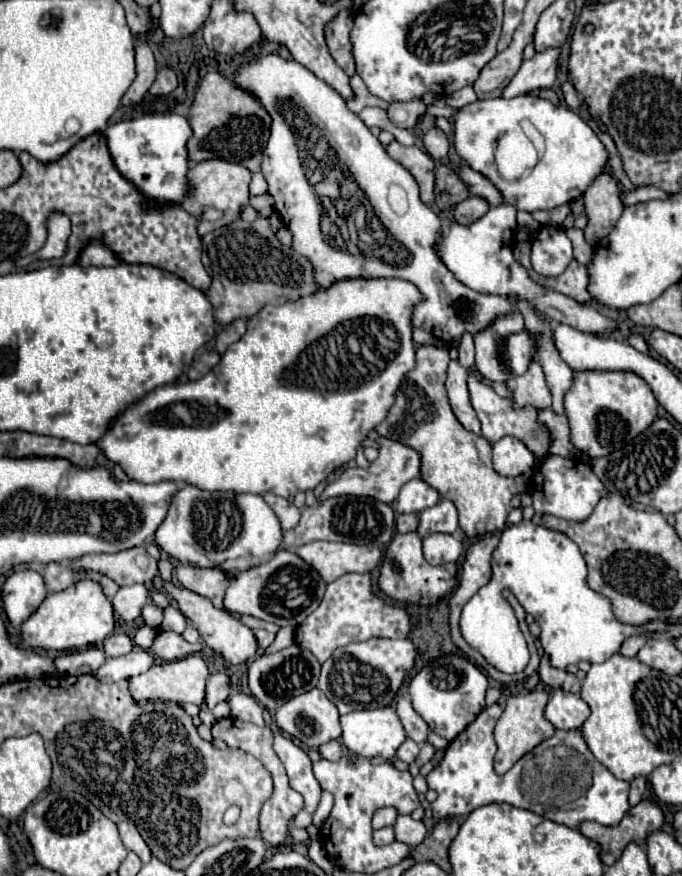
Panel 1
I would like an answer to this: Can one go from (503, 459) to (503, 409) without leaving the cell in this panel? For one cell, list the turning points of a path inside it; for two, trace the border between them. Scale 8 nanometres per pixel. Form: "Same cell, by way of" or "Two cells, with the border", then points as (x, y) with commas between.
Two cells, with the border (493, 444), (502, 439), (502, 437), (512, 436), (524, 443), (535, 457)

